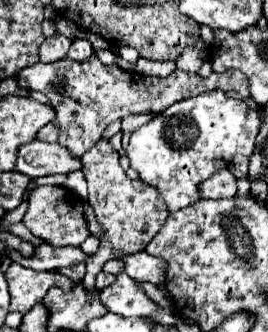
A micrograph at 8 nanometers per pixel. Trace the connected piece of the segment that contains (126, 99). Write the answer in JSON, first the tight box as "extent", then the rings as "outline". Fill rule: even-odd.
{"extent":[18,56,250,158],"outline":[[[96,56],[86,58],[84,62],[74,62],[70,58],[62,58],[52,64],[34,64],[26,70],[18,72],[18,86],[26,90],[38,90],[50,98],[50,106],[54,108],[56,116],[44,128],[38,130],[36,138],[44,142],[56,142],[74,158],[80,158],[86,150],[98,142],[104,128],[130,114],[160,114],[174,102],[190,96],[198,96],[206,90],[224,90],[224,92],[238,92],[242,98],[250,98],[246,78],[238,70],[228,70],[222,74],[210,74],[208,78],[200,78],[196,74],[188,74],[182,70],[174,70],[166,78],[156,76],[142,76],[138,72],[126,72],[118,66],[106,66]]]}

